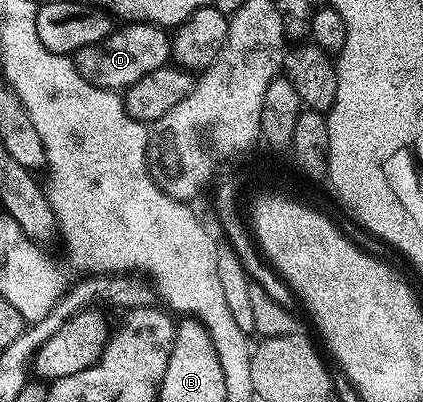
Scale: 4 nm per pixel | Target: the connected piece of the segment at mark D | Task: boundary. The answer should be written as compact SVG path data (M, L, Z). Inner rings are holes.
M147 22L122 27L122 30L121 27L116 29L99 44L91 44L75 55L77 71L91 84L105 90L124 91L125 87L135 84L135 80L143 80L147 72L155 72L155 68L166 65L171 58L171 38L162 27L150 26Z

